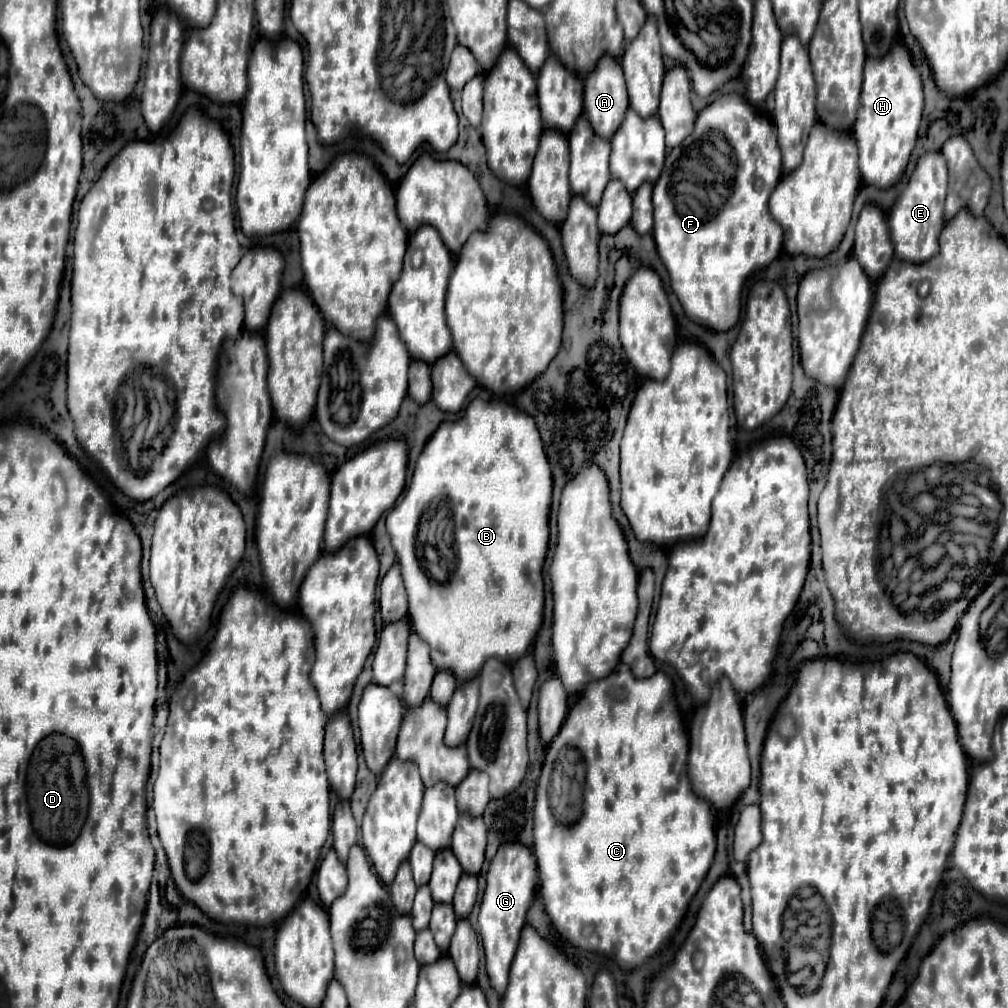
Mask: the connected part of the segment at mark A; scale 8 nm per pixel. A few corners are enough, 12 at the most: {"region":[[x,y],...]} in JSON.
{"region":[[602,57],[584,79],[584,115],[612,139],[628,111],[622,67]]}

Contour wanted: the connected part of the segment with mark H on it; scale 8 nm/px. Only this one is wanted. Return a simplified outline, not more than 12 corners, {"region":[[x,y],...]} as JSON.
{"region":[[904,45],[866,59],[852,129],[864,185],[898,183],[922,81]]}

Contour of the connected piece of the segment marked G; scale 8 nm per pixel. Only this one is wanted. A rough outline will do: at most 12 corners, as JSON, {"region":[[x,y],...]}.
{"region":[[502,845],[486,875],[478,923],[486,973],[506,991],[536,859]]}

